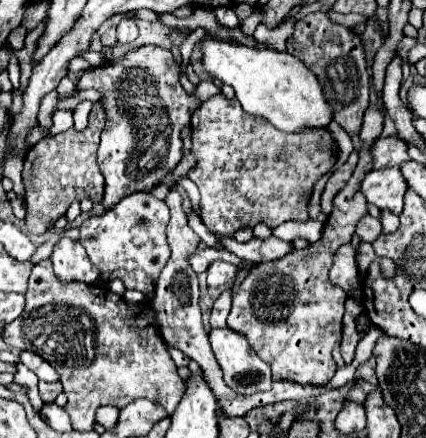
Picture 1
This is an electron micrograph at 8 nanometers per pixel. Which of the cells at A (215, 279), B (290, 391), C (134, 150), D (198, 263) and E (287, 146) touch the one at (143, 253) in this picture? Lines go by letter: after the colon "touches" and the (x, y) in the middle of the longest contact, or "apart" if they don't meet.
A: apart
B: touches (167, 244)
C: touches (126, 196)
D: apart
E: apart

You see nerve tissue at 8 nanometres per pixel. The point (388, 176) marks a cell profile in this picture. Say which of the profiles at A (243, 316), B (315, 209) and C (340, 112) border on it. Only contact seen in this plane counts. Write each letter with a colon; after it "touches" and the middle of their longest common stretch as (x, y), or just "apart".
A: touches (360, 185)
B: apart
C: apart

